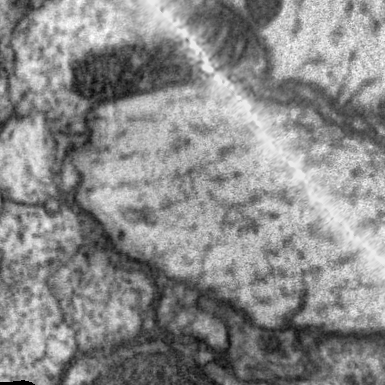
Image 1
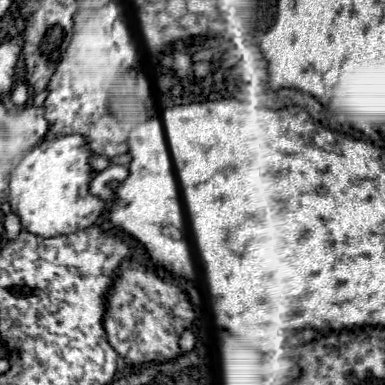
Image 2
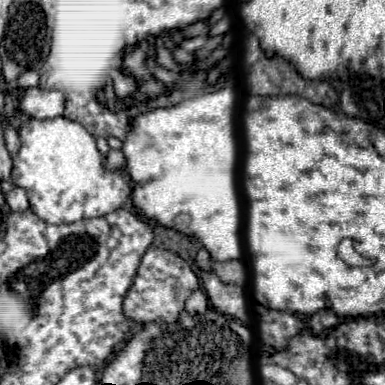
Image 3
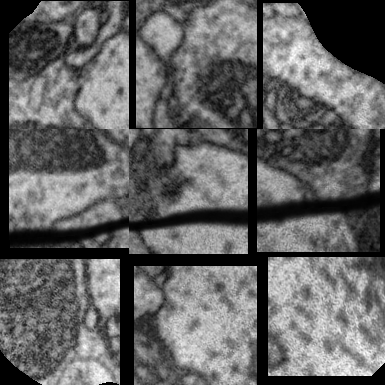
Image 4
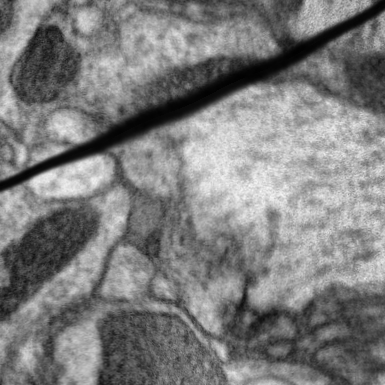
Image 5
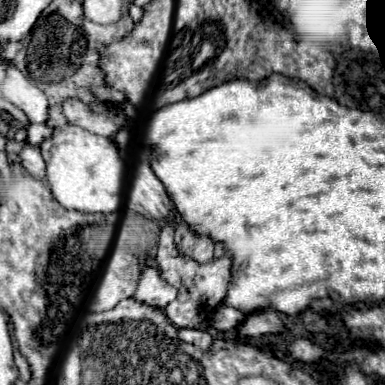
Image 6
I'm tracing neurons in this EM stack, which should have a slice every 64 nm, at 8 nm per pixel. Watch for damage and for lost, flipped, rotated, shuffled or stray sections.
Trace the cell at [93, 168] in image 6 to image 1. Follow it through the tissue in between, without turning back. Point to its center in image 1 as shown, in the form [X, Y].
[22, 157]

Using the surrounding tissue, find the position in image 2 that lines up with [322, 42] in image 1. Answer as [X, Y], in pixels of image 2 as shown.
[313, 53]

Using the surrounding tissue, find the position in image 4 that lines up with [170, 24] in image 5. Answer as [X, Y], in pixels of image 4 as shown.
[318, 55]

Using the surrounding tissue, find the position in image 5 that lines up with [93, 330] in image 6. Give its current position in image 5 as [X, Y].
[119, 315]

